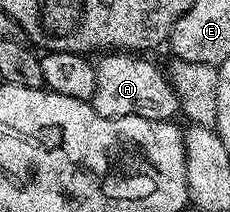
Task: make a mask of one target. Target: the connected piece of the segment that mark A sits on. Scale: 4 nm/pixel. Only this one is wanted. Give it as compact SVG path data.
M108 51L101 57L104 58L102 58L101 61L97 60L95 62L96 82L94 83L94 95L90 102L92 109L98 111L98 115L102 115L103 117L141 117L142 119L154 119L155 121L171 121L177 116L175 113L179 114L181 112L180 99L176 96L176 88L172 85L167 72L165 72L163 68L159 69L154 62L147 61L147 59L144 58L147 56L137 55L132 51Z

